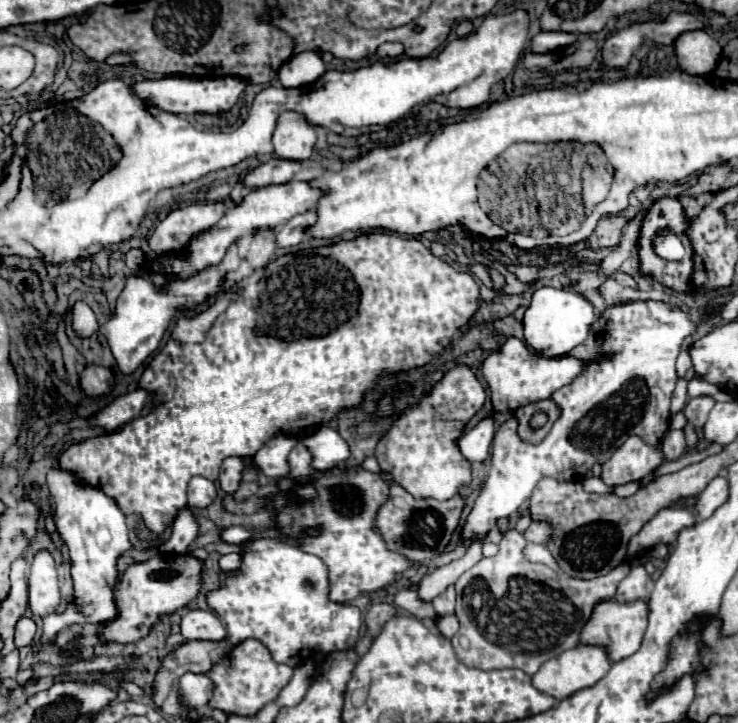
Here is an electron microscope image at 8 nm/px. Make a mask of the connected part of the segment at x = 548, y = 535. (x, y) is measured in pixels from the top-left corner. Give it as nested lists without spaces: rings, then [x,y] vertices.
[[[532,521],[530,527],[526,529],[526,539],[530,543],[540,543],[540,545],[548,545],[552,539],[552,525],[548,521]]]

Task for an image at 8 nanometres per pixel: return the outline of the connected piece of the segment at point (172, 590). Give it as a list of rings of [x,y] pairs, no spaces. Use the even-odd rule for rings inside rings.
[[[156,555],[148,561],[130,565],[116,587],[116,607],[118,617],[100,625],[100,633],[104,641],[114,643],[134,643],[148,635],[150,627],[158,621],[158,617],[166,613],[174,613],[186,607],[200,591],[200,571],[202,563],[198,559],[190,559],[190,555]],[[192,567],[192,575],[190,575]]]

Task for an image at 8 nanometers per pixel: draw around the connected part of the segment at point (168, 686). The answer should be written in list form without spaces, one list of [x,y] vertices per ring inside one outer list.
[[[190,641],[168,653],[154,675],[152,681],[152,701],[156,707],[162,707],[168,693],[174,687],[174,681],[186,671],[208,673],[210,667],[222,659],[232,645],[224,641]]]

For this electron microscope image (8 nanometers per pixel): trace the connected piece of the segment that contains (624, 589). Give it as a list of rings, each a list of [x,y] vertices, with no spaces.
[[[636,565],[630,569],[630,573],[620,581],[618,589],[616,589],[616,601],[626,603],[626,601],[636,601],[636,599],[644,599],[646,597],[646,581],[648,581],[648,573],[642,565]]]

